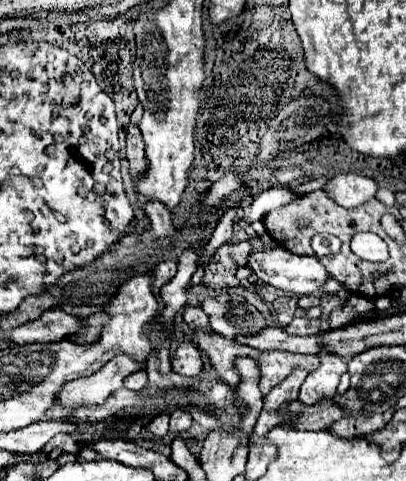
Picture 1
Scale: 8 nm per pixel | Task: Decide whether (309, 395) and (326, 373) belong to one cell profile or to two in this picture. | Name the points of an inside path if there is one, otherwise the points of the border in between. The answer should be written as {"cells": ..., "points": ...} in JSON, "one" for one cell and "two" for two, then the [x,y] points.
{"cells":"one","points":[[310,391]]}

